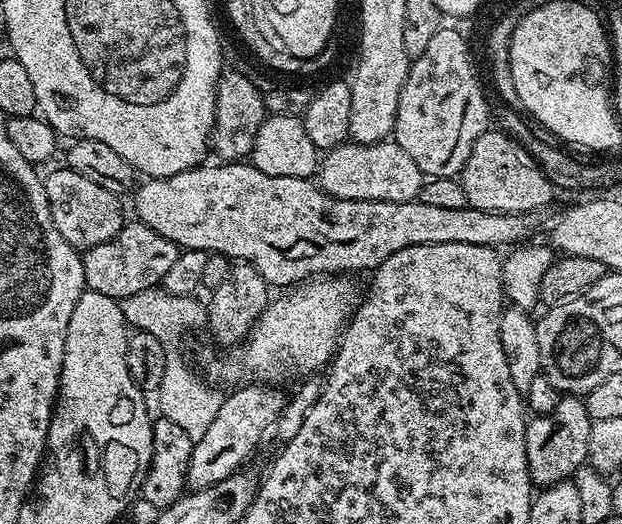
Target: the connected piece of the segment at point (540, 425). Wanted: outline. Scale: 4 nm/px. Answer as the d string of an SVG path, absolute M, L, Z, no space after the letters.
M564 395L552 412L531 416L526 423L526 454L531 482L543 489L569 480L589 458L592 425L585 402L576 395Z

